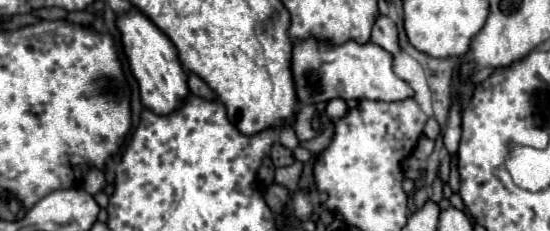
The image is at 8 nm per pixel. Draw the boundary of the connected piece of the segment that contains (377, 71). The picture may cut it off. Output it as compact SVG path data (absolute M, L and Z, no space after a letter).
M313 36L301 42L293 42L291 74L297 92L297 106L307 106L307 104L317 106L333 98L343 98L343 100L367 98L367 100L397 102L413 96L409 84L395 76L391 66L391 54L373 42L357 44L355 40L347 40L345 44L337 46L331 40L319 40Z

